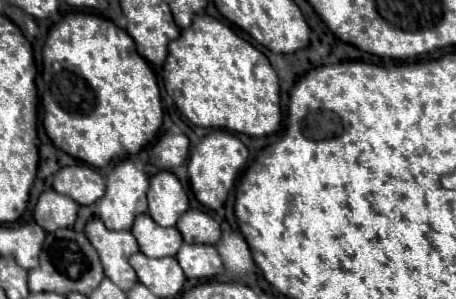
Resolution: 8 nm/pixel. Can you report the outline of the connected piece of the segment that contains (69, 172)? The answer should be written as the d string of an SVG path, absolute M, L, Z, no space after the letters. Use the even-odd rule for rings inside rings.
M83 164L65 166L57 172L57 180L53 176L53 190L61 196L69 196L81 206L91 206L103 196L103 180L101 176Z

